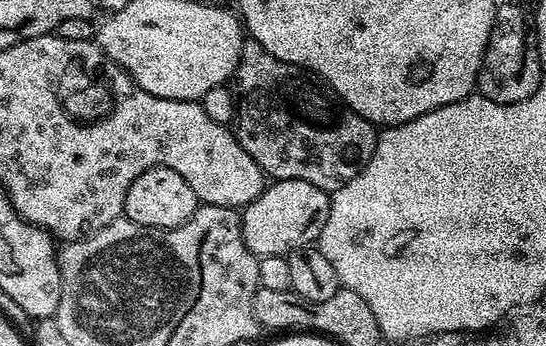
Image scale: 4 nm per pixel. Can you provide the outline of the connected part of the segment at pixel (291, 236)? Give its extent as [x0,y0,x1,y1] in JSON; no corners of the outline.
[241,179,330,258]

